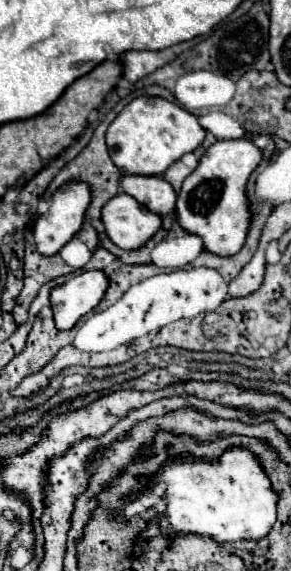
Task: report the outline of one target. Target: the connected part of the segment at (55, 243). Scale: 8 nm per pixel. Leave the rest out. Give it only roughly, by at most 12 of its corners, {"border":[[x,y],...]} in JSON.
{"border":[[65,185],[33,227],[41,255],[57,255],[81,229],[91,193]]}

